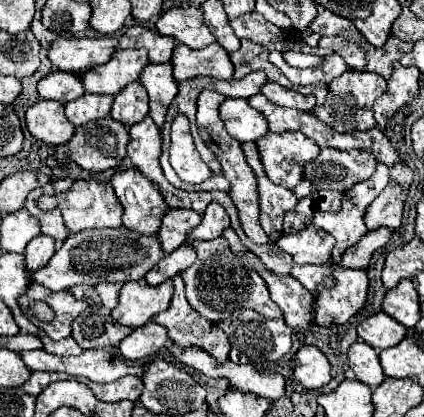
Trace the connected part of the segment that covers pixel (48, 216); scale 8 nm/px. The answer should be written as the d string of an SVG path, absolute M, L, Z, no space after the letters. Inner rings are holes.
M31 191L27 195L25 209L39 221L39 227L41 227L43 235L53 237L55 241L65 241L69 237L67 225L63 223L63 217L61 217L61 209L53 209L49 213L41 213L39 209L35 209L35 191Z

